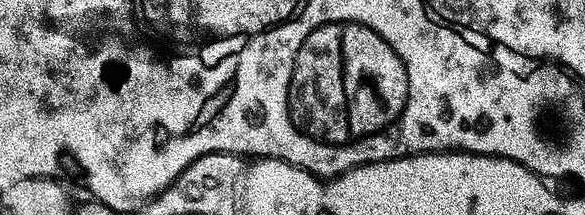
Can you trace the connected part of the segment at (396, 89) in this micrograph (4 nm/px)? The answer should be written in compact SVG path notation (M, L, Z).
M356 23L346 35L348 137L406 137L404 61L392 41L378 29Z

